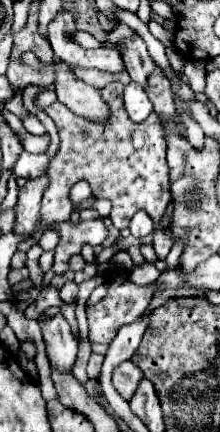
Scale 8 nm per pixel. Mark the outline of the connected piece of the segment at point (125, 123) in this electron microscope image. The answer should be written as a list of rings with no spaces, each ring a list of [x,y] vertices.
[[[111,82],[103,90],[103,100],[111,106],[111,118],[105,124],[93,124],[85,118],[77,118],[61,102],[53,102],[45,108],[45,114],[55,122],[61,148],[49,164],[51,184],[43,196],[41,212],[43,226],[51,222],[69,220],[72,203],[69,191],[73,184],[87,180],[93,188],[95,198],[107,198],[113,204],[111,220],[115,228],[129,226],[137,210],[145,210],[151,216],[151,210],[167,210],[171,204],[171,186],[169,186],[169,166],[167,166],[167,140],[163,130],[163,120],[159,114],[151,114],[145,122],[135,124],[123,108],[123,84]]]

